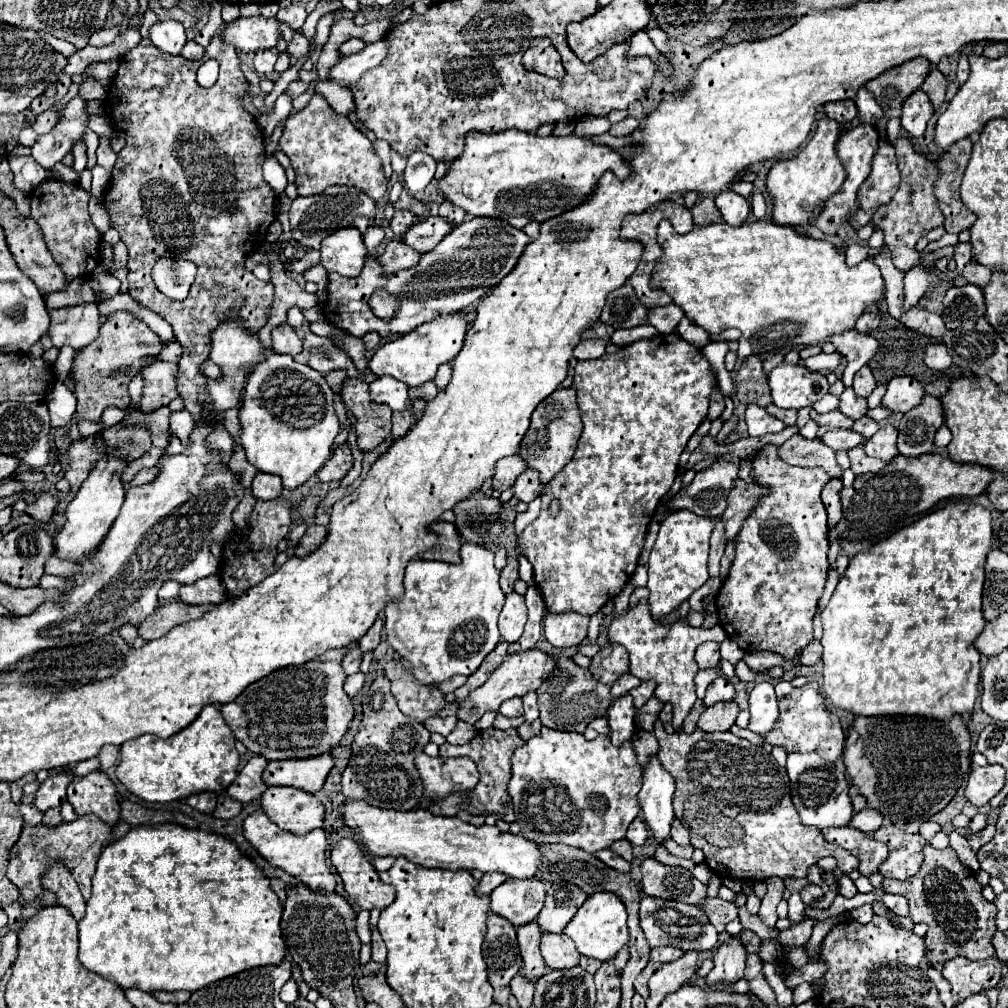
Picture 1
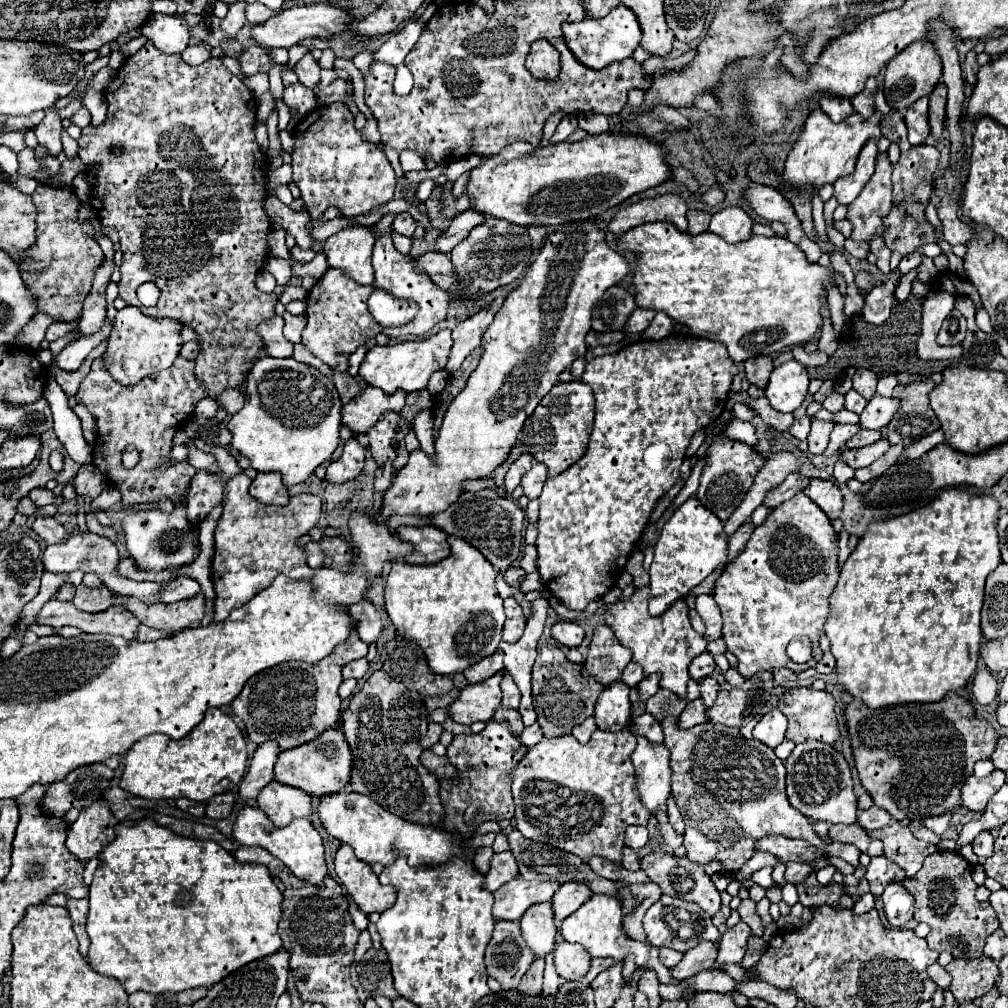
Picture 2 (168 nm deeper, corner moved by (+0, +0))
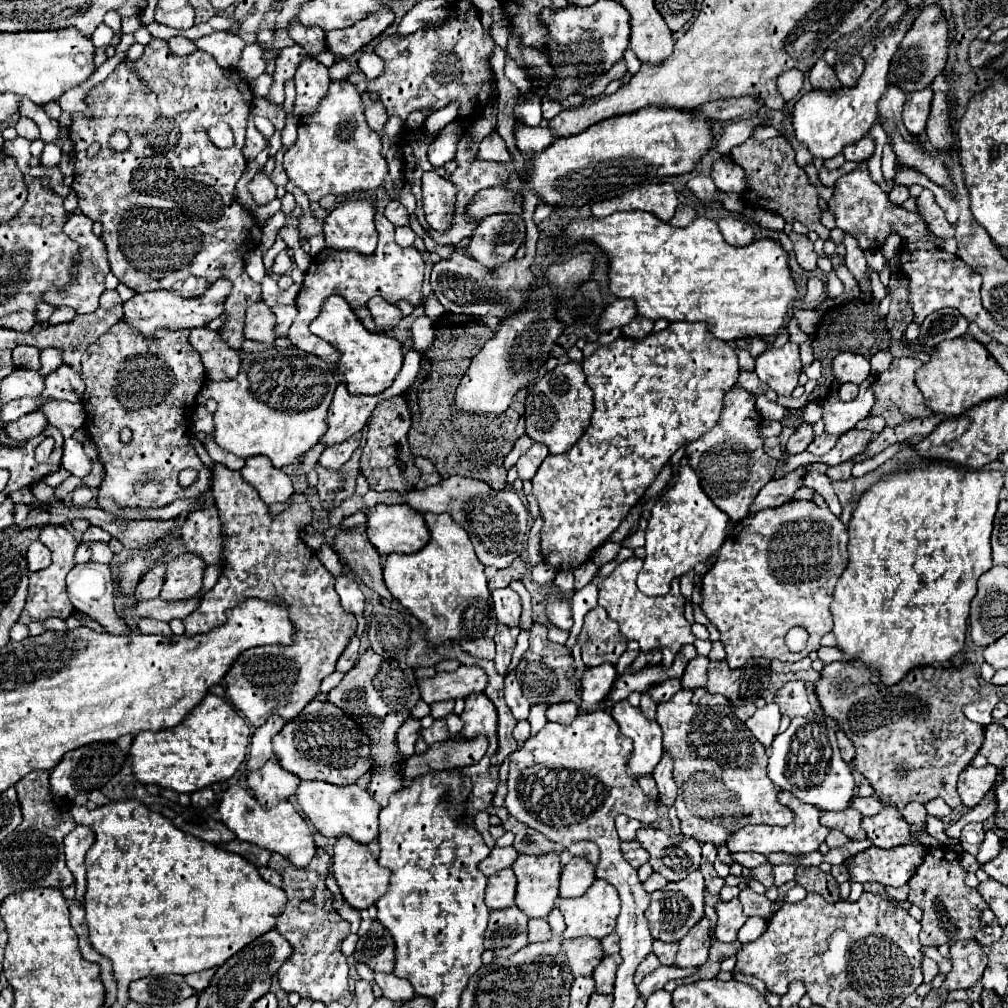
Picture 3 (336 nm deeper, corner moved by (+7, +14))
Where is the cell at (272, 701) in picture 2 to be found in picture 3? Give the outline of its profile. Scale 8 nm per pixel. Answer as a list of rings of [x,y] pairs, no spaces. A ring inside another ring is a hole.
[[[215,464],[211,488],[225,532],[225,564],[219,582],[203,596],[201,606],[183,620],[185,636],[207,634],[223,626],[227,610],[247,598],[283,602],[295,626],[293,644],[259,646],[241,652],[223,676],[221,686],[251,726],[263,726],[273,712],[289,722],[317,696],[321,680],[335,670],[335,662],[355,634],[357,622],[353,614],[343,610],[333,590],[335,578],[299,536],[301,528],[311,522],[311,508],[303,494],[293,494],[287,510],[271,518],[257,490],[243,482],[239,472]]]

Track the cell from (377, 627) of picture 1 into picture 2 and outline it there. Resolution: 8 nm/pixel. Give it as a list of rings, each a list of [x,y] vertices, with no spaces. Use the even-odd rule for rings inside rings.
[[[362,600],[350,608],[350,614],[358,622],[356,630],[358,630],[360,640],[366,644],[376,642],[376,638],[380,636],[380,630],[382,630],[382,622],[380,622],[380,614],[374,608],[374,604],[370,600]]]

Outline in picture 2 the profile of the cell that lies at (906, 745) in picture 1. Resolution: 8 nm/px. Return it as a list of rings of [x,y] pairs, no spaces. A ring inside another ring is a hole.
[[[950,692],[942,702],[934,704],[898,704],[880,710],[870,710],[860,700],[852,700],[846,708],[846,726],[848,736],[858,736],[852,752],[862,786],[872,796],[876,806],[884,808],[892,818],[904,824],[940,816],[958,808],[962,804],[960,788],[972,774],[974,762],[992,756],[998,736],[988,722],[976,718],[972,704],[954,692]]]

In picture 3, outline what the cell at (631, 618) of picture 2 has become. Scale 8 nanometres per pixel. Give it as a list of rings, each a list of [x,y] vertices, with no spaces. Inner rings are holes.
[[[631,556],[623,560],[605,580],[599,582],[599,606],[607,610],[607,614],[619,624],[621,634],[627,640],[637,640],[641,646],[641,652],[649,652],[659,648],[663,652],[663,668],[669,668],[675,660],[675,654],[683,644],[695,642],[695,636],[691,632],[691,624],[685,622],[683,615],[687,600],[680,592],[679,578],[673,580],[671,590],[665,596],[645,596],[637,590],[635,578],[643,567],[643,560]]]

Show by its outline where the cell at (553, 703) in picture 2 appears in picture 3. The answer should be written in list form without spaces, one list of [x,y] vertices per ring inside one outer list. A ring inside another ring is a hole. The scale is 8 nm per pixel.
[[[533,624],[531,628],[531,638],[529,638],[529,648],[523,654],[519,666],[515,668],[517,680],[521,684],[523,696],[533,704],[533,702],[547,702],[547,704],[557,704],[557,702],[577,702],[579,700],[579,690],[575,688],[573,682],[573,656],[569,650],[561,644],[553,644],[547,640],[547,628],[543,624]]]

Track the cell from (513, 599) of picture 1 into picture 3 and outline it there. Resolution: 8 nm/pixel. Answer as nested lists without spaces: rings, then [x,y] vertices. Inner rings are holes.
[[[507,586],[507,588],[493,590],[491,596],[493,596],[497,620],[505,626],[519,626],[519,616],[521,616],[519,594]]]

